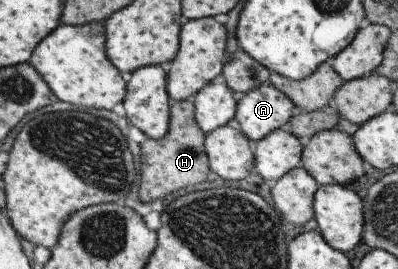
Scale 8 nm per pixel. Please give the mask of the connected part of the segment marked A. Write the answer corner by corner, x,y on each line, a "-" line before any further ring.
264,83
237,100
236,122
248,140
260,140
276,129
286,128
296,106
278,88

